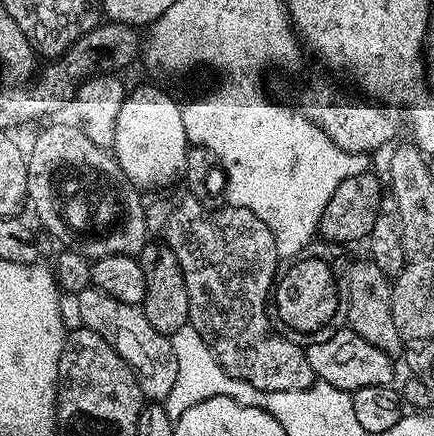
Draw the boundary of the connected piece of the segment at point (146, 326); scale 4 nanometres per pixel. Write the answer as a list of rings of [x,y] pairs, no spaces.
[[[90,287],[81,291],[77,301],[79,317],[83,320],[80,321],[82,328],[97,331],[101,339],[115,346],[121,359],[125,359],[127,366],[135,370],[143,396],[148,402],[166,402],[173,385],[177,383],[177,355],[173,355],[170,336],[157,331],[140,306],[121,303],[121,299],[113,299],[100,289]]]

